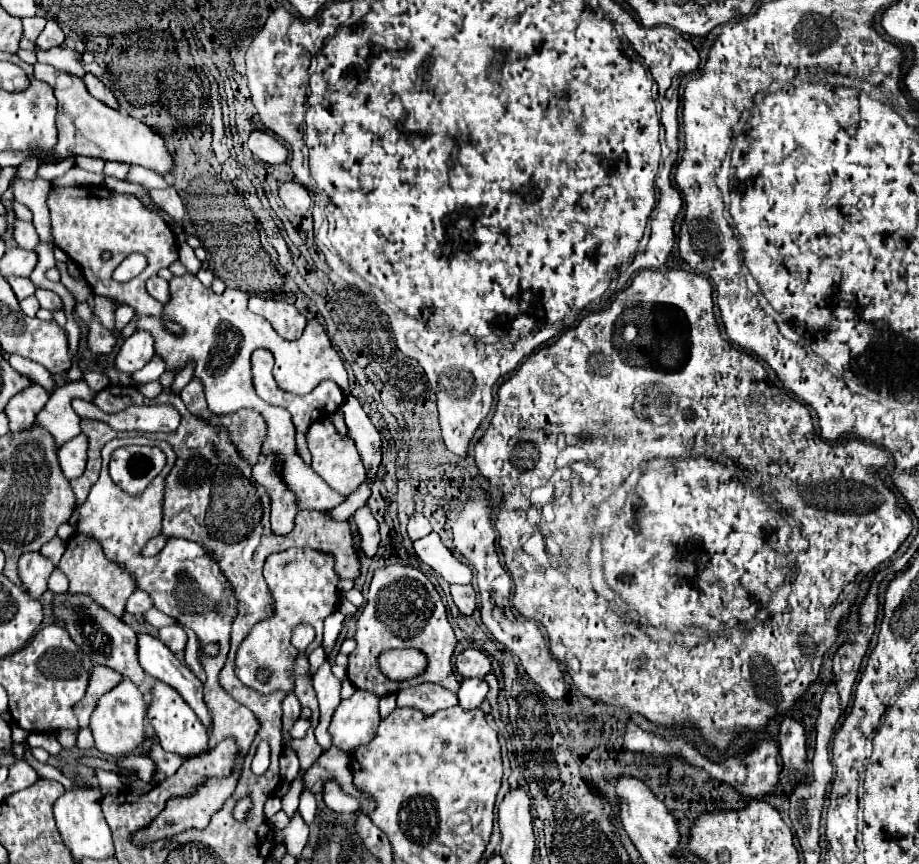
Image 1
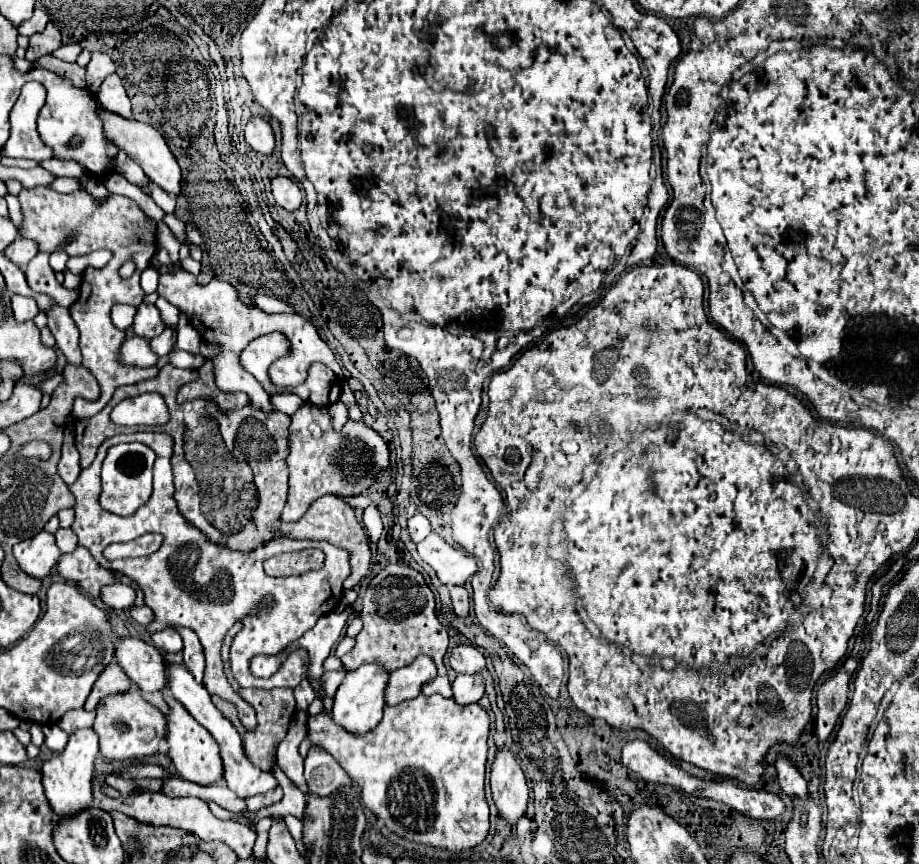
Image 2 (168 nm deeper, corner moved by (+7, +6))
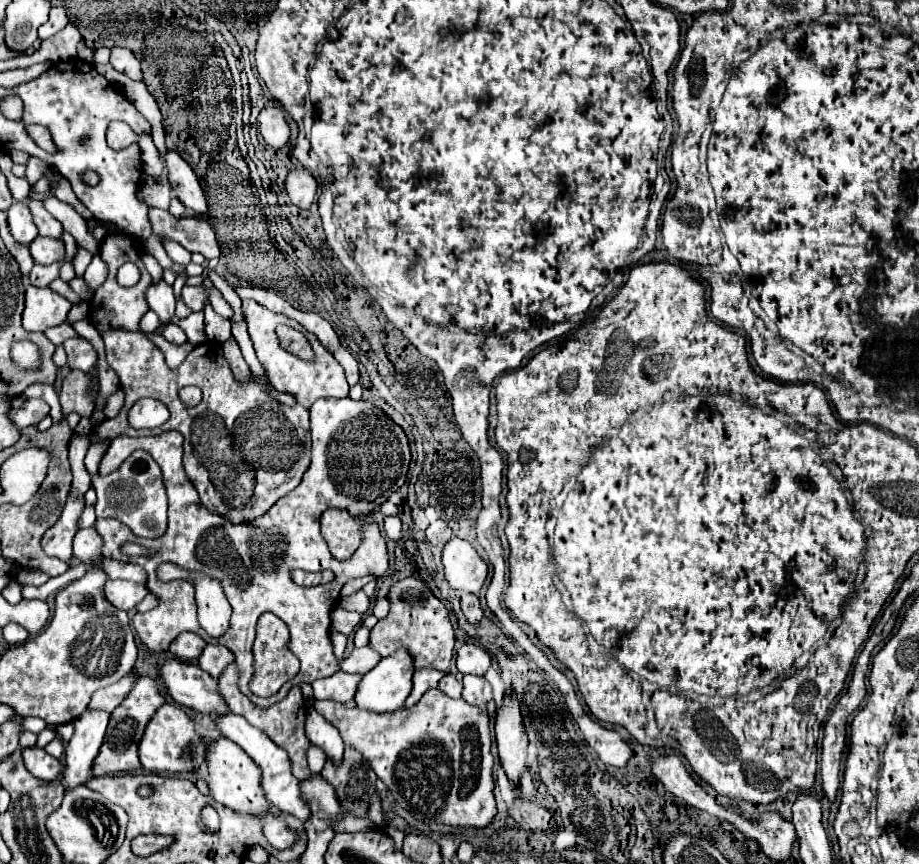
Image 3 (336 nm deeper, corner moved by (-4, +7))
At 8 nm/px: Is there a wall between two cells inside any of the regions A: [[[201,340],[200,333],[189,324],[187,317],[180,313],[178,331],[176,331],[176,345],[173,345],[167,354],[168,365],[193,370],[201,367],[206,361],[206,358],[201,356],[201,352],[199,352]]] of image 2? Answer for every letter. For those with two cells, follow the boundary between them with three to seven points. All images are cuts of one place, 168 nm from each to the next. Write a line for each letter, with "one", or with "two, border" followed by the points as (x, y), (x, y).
A: two, border (176, 344), (184, 351), (200, 355)

